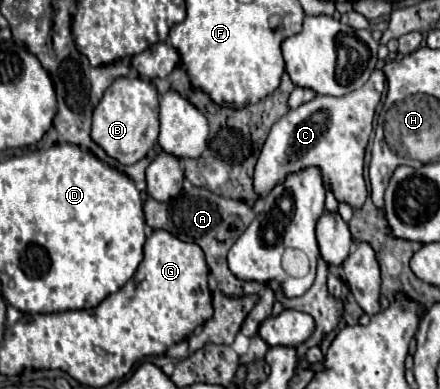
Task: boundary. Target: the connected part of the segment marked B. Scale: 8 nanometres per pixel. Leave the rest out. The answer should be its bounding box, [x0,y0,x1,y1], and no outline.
[91,78,159,164]

